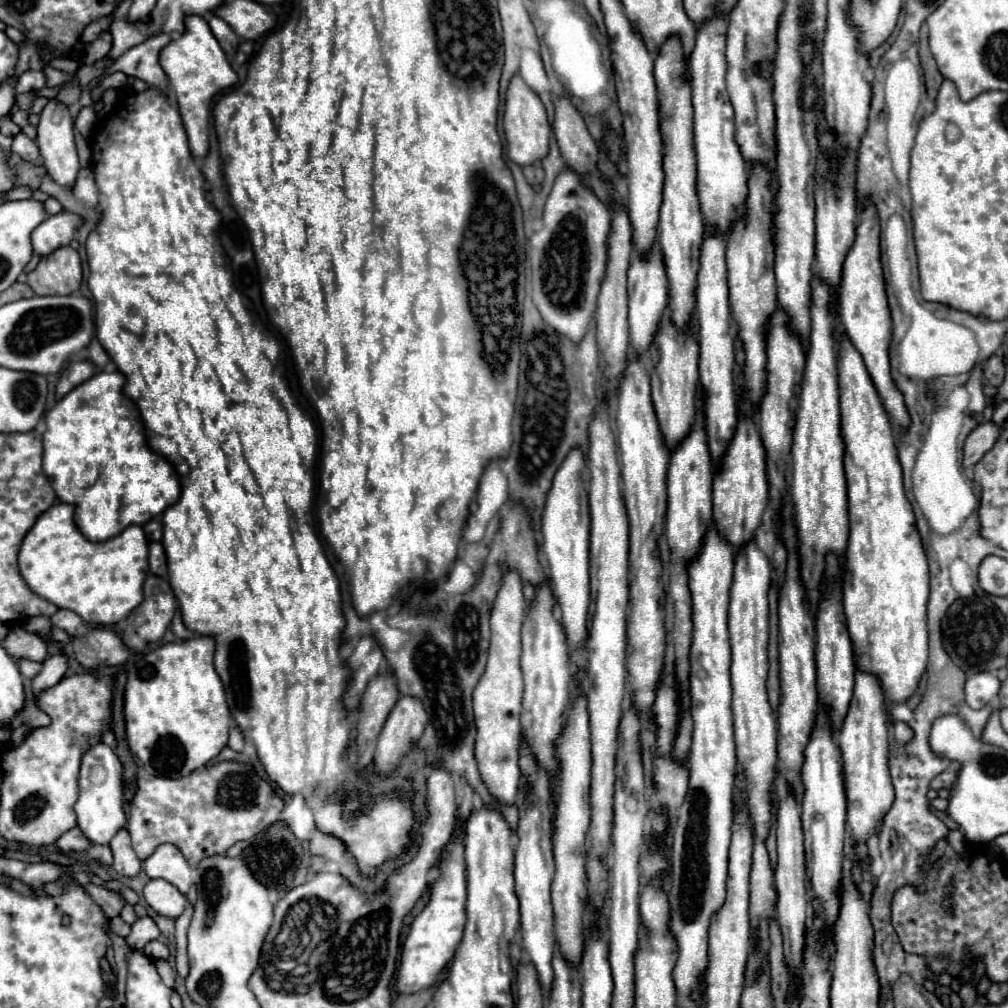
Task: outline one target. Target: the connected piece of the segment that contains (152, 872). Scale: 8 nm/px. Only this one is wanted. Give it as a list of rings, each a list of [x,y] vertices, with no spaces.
[[[163,843],[161,847],[155,849],[155,853],[143,861],[145,873],[155,879],[161,877],[175,885],[183,895],[187,895],[191,887],[191,867],[185,863],[185,857],[177,847],[171,843]]]

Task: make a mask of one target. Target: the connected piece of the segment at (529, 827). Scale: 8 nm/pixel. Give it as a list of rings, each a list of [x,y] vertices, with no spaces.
[[[521,743],[521,773],[523,779],[531,783],[531,795],[521,805],[519,811],[519,843],[515,849],[515,893],[519,899],[521,913],[521,935],[523,935],[523,951],[529,963],[535,967],[539,985],[543,991],[549,991],[553,983],[553,907],[551,907],[551,881],[553,881],[553,851],[551,851],[551,809],[549,809],[549,791],[545,787],[545,773],[537,771],[537,763],[533,763],[533,753],[525,743]]]

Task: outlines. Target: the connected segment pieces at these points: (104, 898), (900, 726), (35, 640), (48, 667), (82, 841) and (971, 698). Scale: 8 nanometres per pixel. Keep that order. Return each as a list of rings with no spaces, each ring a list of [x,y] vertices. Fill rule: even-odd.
[[[87,883],[87,885],[83,885],[83,889],[87,891],[87,895],[93,899],[93,903],[97,903],[99,907],[101,907],[101,911],[105,913],[105,917],[117,917],[119,913],[121,913],[121,907],[123,907],[123,899],[117,895],[117,893],[113,893],[113,891],[109,891],[109,889],[105,889],[105,887],[99,887],[99,885],[93,885],[93,883]]]
[[[895,723],[895,725],[893,725],[893,735],[895,735],[895,739],[897,739],[901,745],[905,745],[907,741],[913,739],[913,731],[911,731],[911,727],[909,727],[907,723]]]
[[[23,627],[9,631],[5,639],[5,649],[13,659],[43,661],[47,655],[47,643],[33,633],[27,633]]]
[[[57,653],[57,655],[45,659],[45,661],[43,661],[43,671],[41,671],[41,673],[33,679],[33,683],[31,683],[33,699],[37,701],[37,697],[39,697],[43,691],[47,691],[49,687],[57,685],[57,683],[63,679],[65,671],[67,671],[67,657],[65,657],[63,653]]]
[[[75,827],[75,829],[69,829],[67,833],[63,833],[63,835],[55,841],[55,845],[57,845],[59,851],[63,851],[63,853],[85,851],[87,847],[91,847],[91,843],[81,835],[81,831],[77,831],[77,827]]]
[[[985,671],[985,673],[977,673],[967,677],[965,681],[965,701],[971,709],[981,709],[985,707],[1001,689],[1001,681]]]

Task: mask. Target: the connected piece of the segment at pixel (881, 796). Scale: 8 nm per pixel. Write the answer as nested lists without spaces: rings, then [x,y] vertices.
[[[855,675],[855,691],[851,699],[849,713],[841,731],[837,733],[837,745],[843,757],[843,781],[845,781],[845,799],[847,799],[847,825],[851,829],[851,879],[857,887],[865,885],[869,879],[871,889],[875,889],[871,877],[871,859],[867,849],[867,839],[877,833],[883,825],[885,813],[893,805],[893,785],[887,767],[887,729],[889,721],[885,715],[885,703],[881,703],[881,687],[869,679],[869,675]]]

